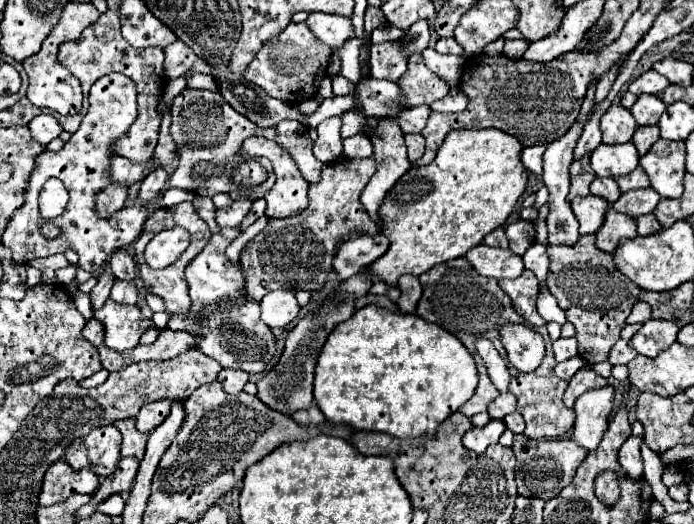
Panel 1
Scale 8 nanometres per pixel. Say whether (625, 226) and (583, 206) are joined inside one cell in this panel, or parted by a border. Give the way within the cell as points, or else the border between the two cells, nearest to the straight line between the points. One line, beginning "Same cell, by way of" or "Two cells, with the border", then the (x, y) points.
Two cells, with the border (595, 234), (596, 231), (598, 231), (598, 229), (600, 229), (600, 227), (602, 226), (602, 223), (604, 223), (606, 211), (611, 206)

